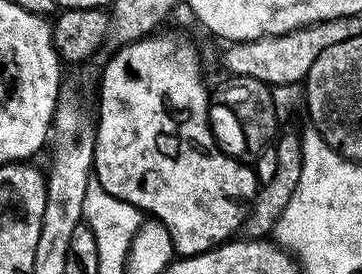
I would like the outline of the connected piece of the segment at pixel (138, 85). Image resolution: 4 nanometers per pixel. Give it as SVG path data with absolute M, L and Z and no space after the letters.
M156 32L151 36L139 40L128 40L124 47L109 60L104 66L104 75L100 78L100 114L96 118L96 147L94 148L94 178L118 200L126 200L126 204L134 204L145 215L151 216L168 229L172 237L175 253L180 256L189 254L201 254L221 242L229 241L243 227L245 218L250 213L250 203L258 193L255 169L247 161L232 158L223 154L220 145L216 143L216 137L212 135L212 129L208 123L208 103L210 101L209 87L204 87L204 74L200 71L200 58L196 50L184 38L176 34L164 34Z

